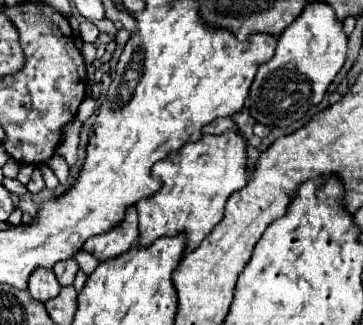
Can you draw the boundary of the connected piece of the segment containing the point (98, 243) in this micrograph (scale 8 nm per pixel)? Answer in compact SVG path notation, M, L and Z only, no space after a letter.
M130 205L126 209L122 223L114 225L110 231L102 235L90 237L84 243L84 251L92 253L96 259L102 261L128 251L136 239L138 239L138 213L136 213L136 207Z

